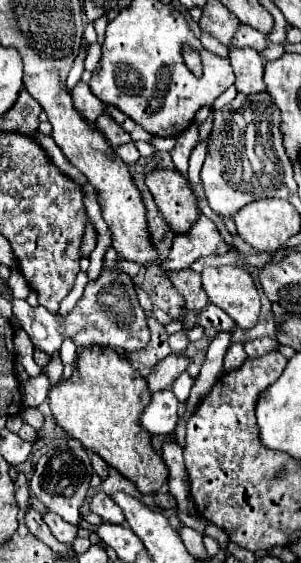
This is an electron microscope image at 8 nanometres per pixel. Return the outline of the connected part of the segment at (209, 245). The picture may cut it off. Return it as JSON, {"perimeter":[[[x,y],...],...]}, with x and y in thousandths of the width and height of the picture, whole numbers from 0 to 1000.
{"perimeter":[[[661,373],[661,387],[654,387],[654,394],[641,394],[628,412],[581,419],[555,462],[535,465],[535,480],[548,480],[548,483],[555,480],[561,483],[615,480],[668,455],[748,451],[761,444],[767,444],[767,437],[748,433],[728,409],[714,405],[714,398]]]}

